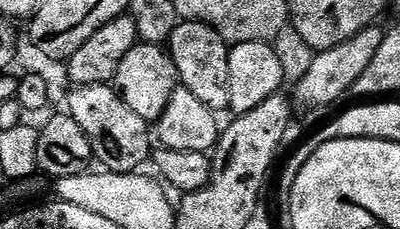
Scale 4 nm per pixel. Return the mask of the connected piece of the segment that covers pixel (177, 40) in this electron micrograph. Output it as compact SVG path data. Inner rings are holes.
M180 22L169 40L169 54L181 86L216 113L229 108L229 45L207 23Z

